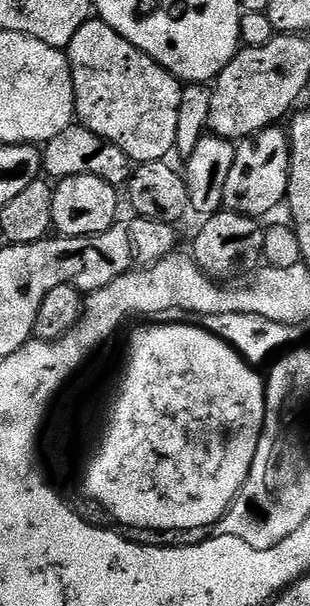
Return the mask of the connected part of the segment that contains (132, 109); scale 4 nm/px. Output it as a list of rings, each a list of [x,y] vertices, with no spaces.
[[[89,20],[78,28],[72,43],[66,47],[68,63],[72,69],[72,83],[74,84],[74,96],[76,97],[76,118],[87,130],[92,130],[97,137],[104,139],[105,142],[111,142],[123,154],[127,154],[133,163],[143,164],[145,162],[159,162],[167,159],[176,149],[176,133],[178,132],[178,108],[180,107],[180,95],[182,93],[181,83],[168,70],[163,70],[149,54],[143,54],[130,40],[126,40],[114,28],[110,28],[104,22],[99,20]]]

